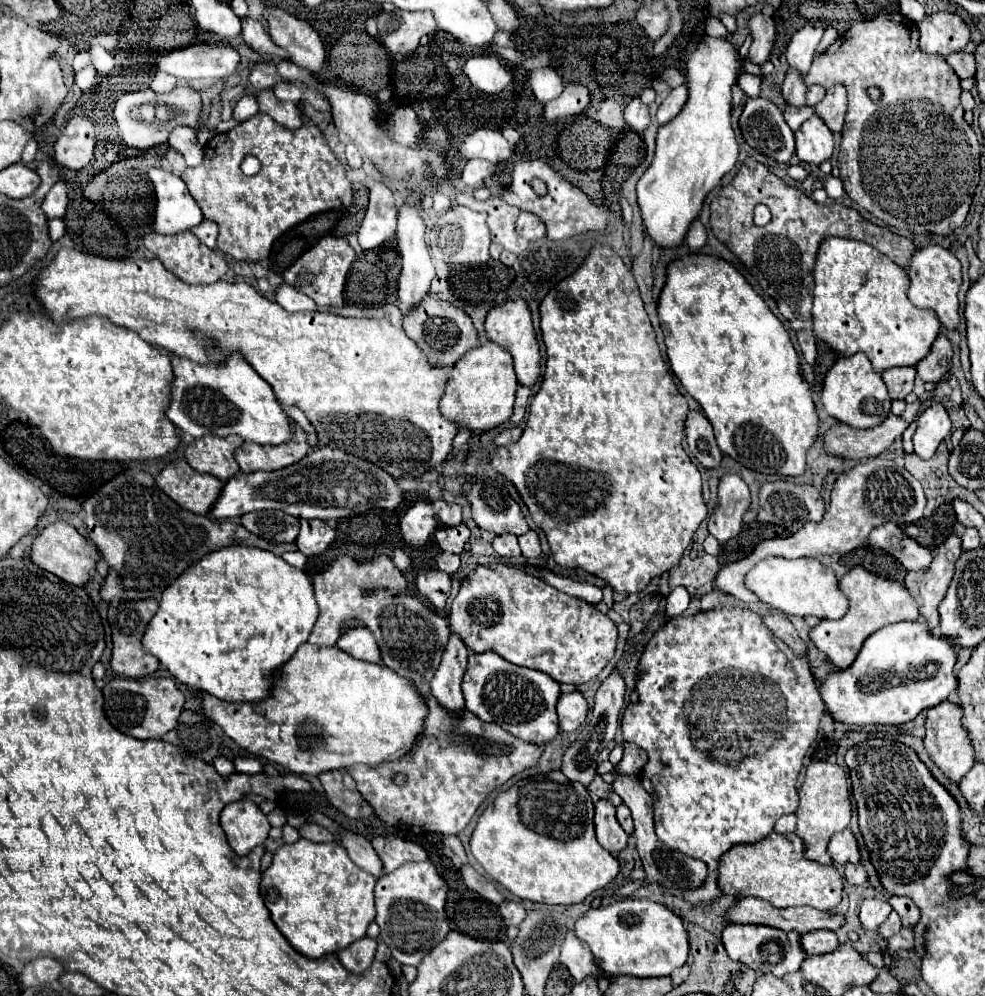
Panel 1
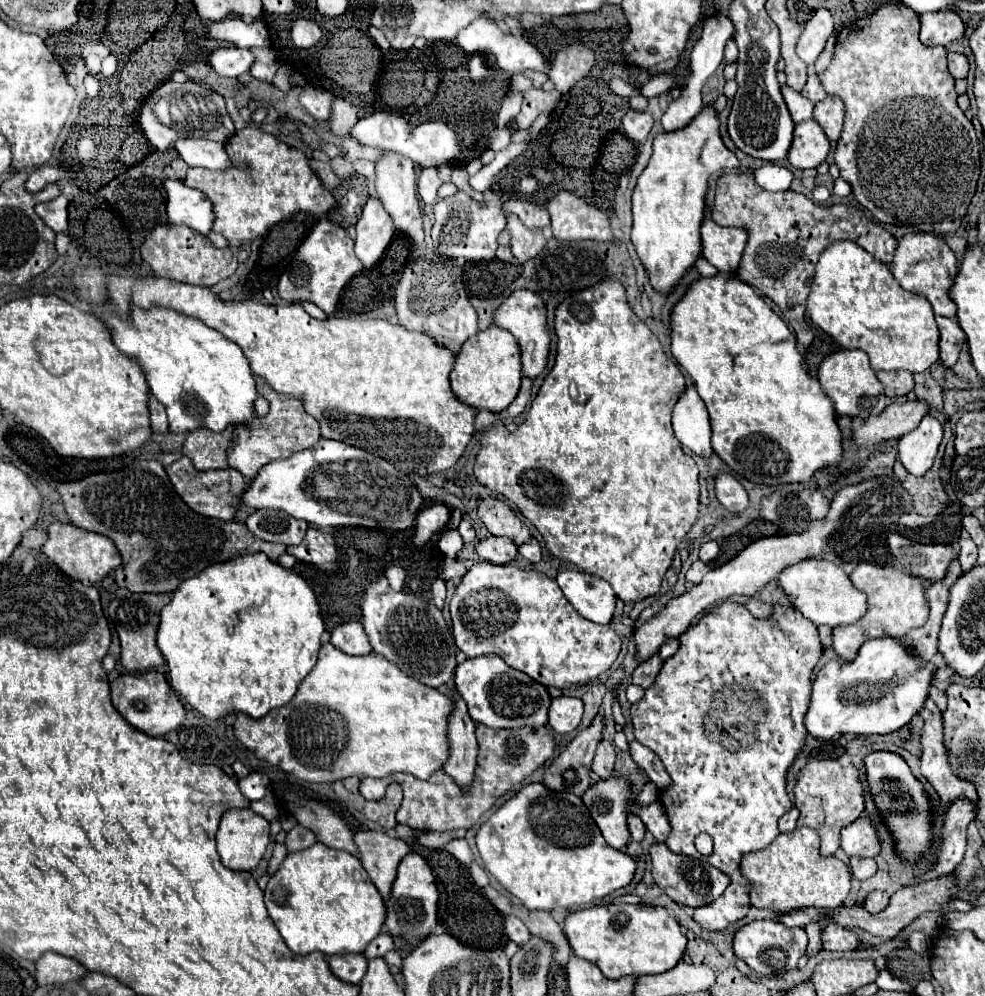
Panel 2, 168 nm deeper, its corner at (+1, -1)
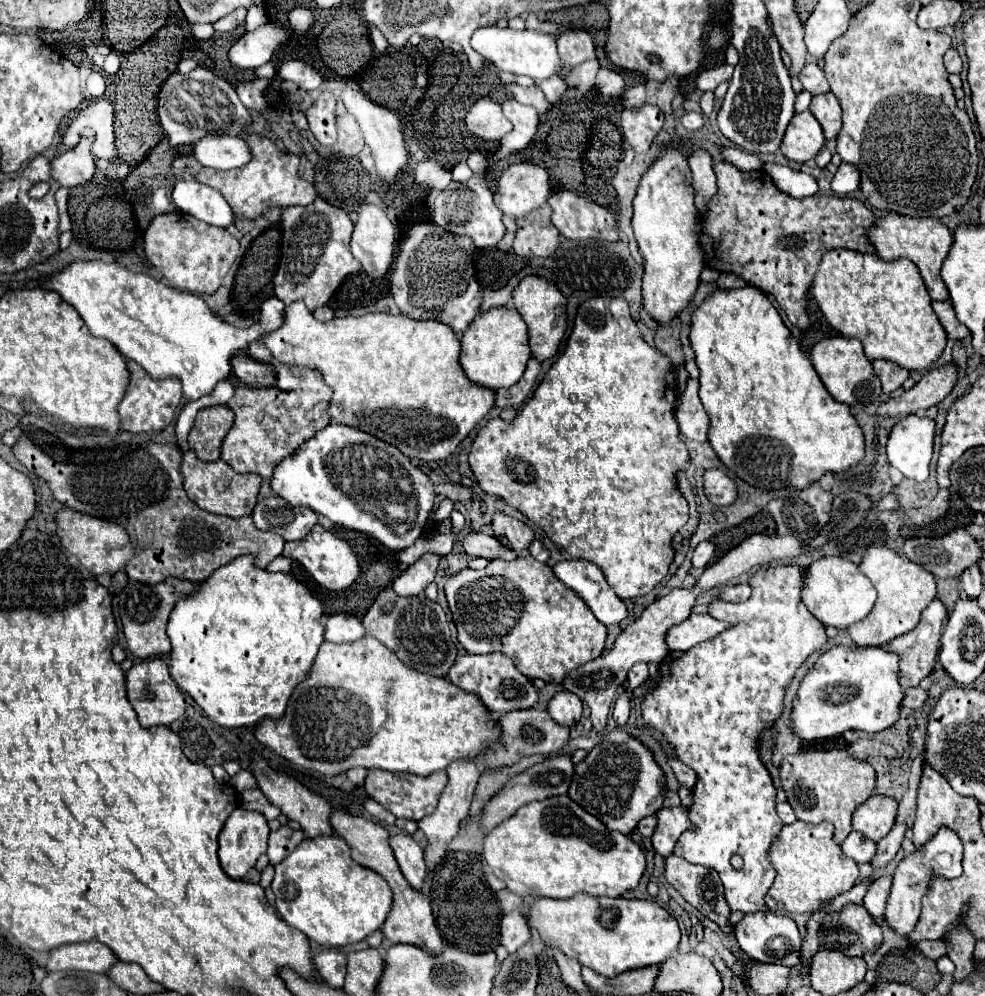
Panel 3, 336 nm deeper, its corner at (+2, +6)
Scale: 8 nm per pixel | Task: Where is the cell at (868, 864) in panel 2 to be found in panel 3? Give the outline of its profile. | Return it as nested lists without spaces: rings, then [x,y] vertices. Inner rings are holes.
[[[851,832],[851,834],[843,840],[841,850],[843,850],[843,854],[845,854],[847,858],[855,860],[857,864],[863,864],[863,862],[871,862],[871,858],[873,858],[875,852],[877,852],[877,846],[875,846],[871,840],[863,838],[859,832]]]

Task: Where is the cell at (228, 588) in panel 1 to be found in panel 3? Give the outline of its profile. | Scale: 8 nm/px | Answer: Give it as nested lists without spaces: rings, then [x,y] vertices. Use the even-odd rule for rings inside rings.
[[[239,556],[235,560],[231,560],[231,564],[225,564],[223,568],[217,568],[207,580],[203,580],[203,584],[197,584],[195,594],[191,596],[183,596],[175,602],[175,608],[171,610],[169,622],[167,622],[167,636],[171,642],[171,654],[169,654],[169,672],[173,676],[173,680],[177,682],[177,686],[187,692],[205,712],[207,716],[221,724],[221,726],[231,726],[231,728],[239,728],[239,726],[255,726],[259,720],[263,718],[281,718],[287,706],[287,700],[293,692],[293,688],[305,680],[313,658],[323,642],[323,634],[325,634],[325,626],[323,626],[323,604],[309,592],[309,588],[295,580],[291,574],[281,574],[281,572],[267,572],[263,568],[255,568],[255,556]]]

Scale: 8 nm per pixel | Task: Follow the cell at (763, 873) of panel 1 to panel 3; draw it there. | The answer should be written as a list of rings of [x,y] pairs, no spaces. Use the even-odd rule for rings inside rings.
[[[793,822],[783,826],[781,834],[773,840],[767,858],[771,860],[777,876],[767,890],[765,906],[779,914],[799,914],[799,912],[815,912],[823,902],[839,896],[849,890],[857,876],[857,864],[843,856],[839,844],[833,842],[833,824],[807,824]]]

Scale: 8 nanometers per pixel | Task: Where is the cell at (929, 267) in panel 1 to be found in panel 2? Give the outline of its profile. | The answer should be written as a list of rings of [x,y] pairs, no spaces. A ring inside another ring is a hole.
[[[916,233],[916,235],[900,237],[890,271],[904,289],[912,293],[922,293],[930,301],[934,315],[952,317],[952,319],[956,317],[956,307],[948,297],[948,287],[952,285],[952,279],[956,277],[958,261],[956,261],[954,251],[946,245],[942,237],[932,235],[932,233]]]

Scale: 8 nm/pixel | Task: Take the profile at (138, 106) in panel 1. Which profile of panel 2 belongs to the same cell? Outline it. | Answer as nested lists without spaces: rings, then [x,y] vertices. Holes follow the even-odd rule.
[[[166,81],[156,91],[150,93],[150,97],[140,107],[136,127],[146,135],[146,139],[156,149],[162,151],[174,147],[174,143],[182,137],[202,137],[226,143],[234,135],[234,123],[226,111],[222,95],[208,91],[196,83],[176,83],[176,81]]]

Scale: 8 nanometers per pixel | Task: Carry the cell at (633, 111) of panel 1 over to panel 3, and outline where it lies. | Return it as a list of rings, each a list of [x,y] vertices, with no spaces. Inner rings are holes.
[[[641,106],[623,110],[619,130],[635,152],[647,152],[651,140],[663,126],[663,114],[657,106]]]

